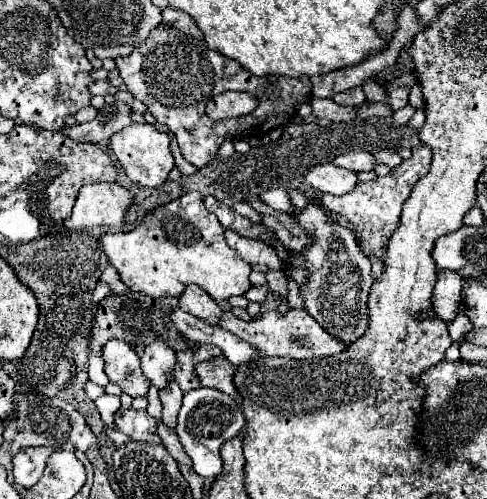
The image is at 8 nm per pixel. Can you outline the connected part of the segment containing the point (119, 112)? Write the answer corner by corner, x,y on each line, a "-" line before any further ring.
116,100
112,104
104,104
92,122
76,124
72,128
66,126
62,128
62,132
74,138
76,142
94,142
106,148
110,136
118,134
122,128
128,128
132,124
132,112
134,110
130,108
130,104

